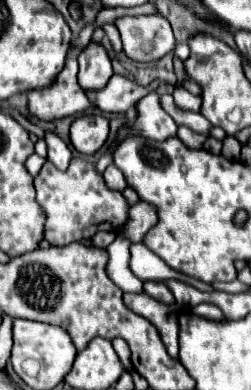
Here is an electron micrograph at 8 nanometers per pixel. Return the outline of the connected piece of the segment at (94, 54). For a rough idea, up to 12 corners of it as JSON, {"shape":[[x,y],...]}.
{"shape":[[100,44],[78,54],[78,84],[96,92],[112,78],[112,64]]}

